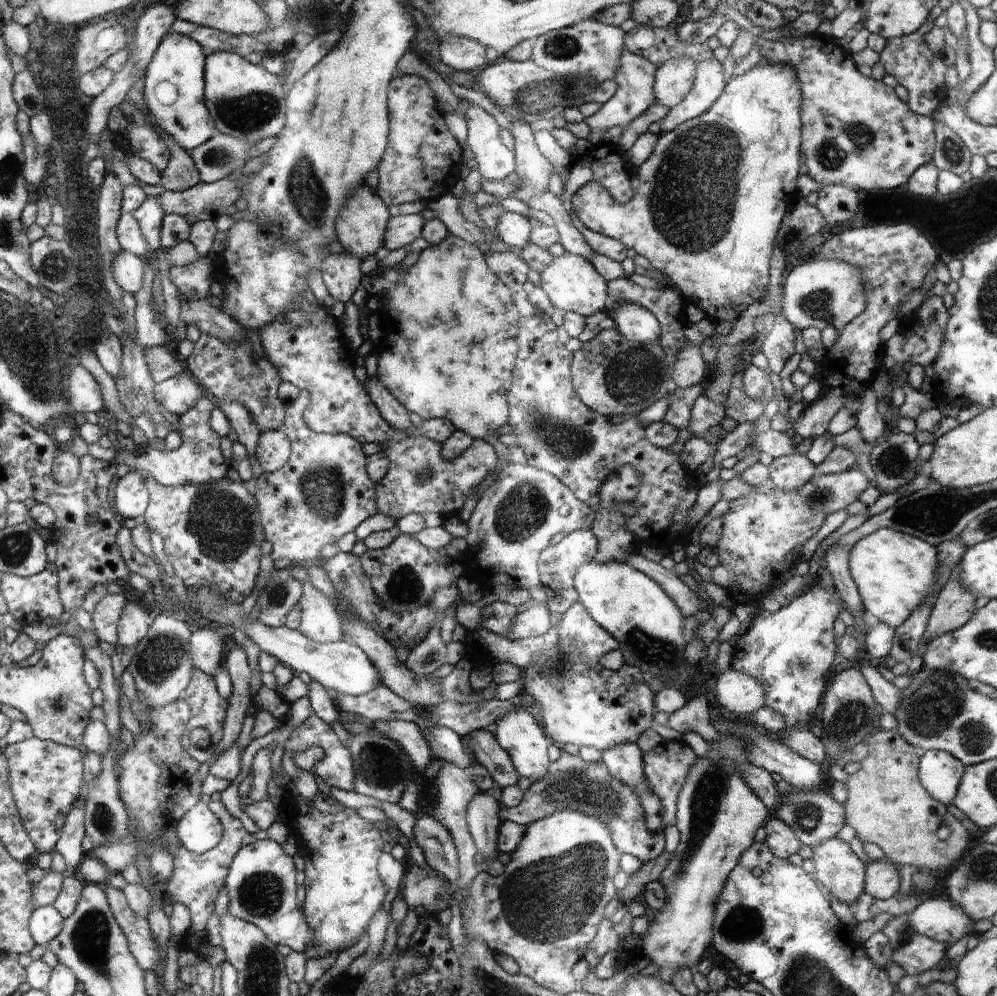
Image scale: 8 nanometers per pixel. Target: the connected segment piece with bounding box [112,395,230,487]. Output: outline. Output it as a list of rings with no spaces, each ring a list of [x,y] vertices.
[[[204,395],[192,408],[182,414],[168,416],[168,430],[176,431],[181,436],[182,443],[178,448],[169,451],[158,451],[150,447],[140,455],[132,455],[124,450],[116,452],[112,459],[116,464],[126,464],[130,469],[140,472],[143,477],[153,476],[158,484],[169,487],[185,482],[206,484],[216,482],[226,476],[230,463],[222,456],[219,434],[212,430],[210,415],[217,402],[209,395]]]

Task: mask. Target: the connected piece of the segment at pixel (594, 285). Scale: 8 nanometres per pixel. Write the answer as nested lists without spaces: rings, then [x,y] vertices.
[[[565,251],[563,255],[554,257],[543,270],[540,285],[550,302],[565,312],[577,312],[587,317],[608,308],[608,282],[582,255]]]

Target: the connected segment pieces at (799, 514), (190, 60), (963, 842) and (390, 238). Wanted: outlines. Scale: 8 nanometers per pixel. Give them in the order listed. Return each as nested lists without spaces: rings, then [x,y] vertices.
[[[858,466],[836,474],[822,474],[818,471],[802,486],[788,490],[780,487],[772,479],[744,498],[728,502],[729,510],[723,517],[723,531],[715,550],[719,554],[719,564],[734,572],[744,572],[746,576],[762,578],[772,582],[776,568],[782,568],[782,554],[786,560],[800,553],[800,548],[816,534],[829,514],[846,510],[846,507],[868,488],[870,481]]]
[[[166,33],[145,68],[145,99],[157,123],[173,136],[177,144],[194,151],[216,134],[205,105],[205,49],[193,37]]]
[[[879,729],[876,735],[867,740],[868,754],[849,769],[845,788],[847,798],[843,803],[845,822],[856,830],[856,836],[863,843],[877,844],[885,854],[885,859],[897,867],[904,864],[916,868],[930,868],[937,872],[945,871],[948,866],[960,860],[968,846],[972,845],[972,836],[946,807],[929,792],[926,792],[920,779],[920,751],[904,740],[898,732]]]
[[[419,214],[398,215],[390,218],[385,236],[385,252],[410,245],[416,238],[421,236],[425,221]]]

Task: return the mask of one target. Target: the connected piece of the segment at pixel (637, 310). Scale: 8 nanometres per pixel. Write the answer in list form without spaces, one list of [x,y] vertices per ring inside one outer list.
[[[618,303],[611,318],[626,340],[637,343],[658,343],[660,325],[653,312],[636,303]]]

